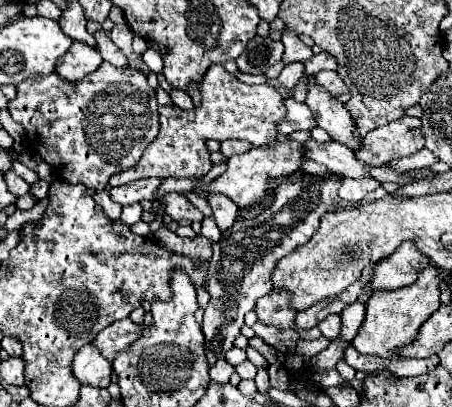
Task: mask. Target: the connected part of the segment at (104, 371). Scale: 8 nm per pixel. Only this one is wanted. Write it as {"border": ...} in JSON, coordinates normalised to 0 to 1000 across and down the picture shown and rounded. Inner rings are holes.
{"border":[[[201,843],[166,867],[157,887],[157,912],[179,946],[241,951],[246,941],[246,892],[228,887],[228,877],[210,867],[210,853]]]}

